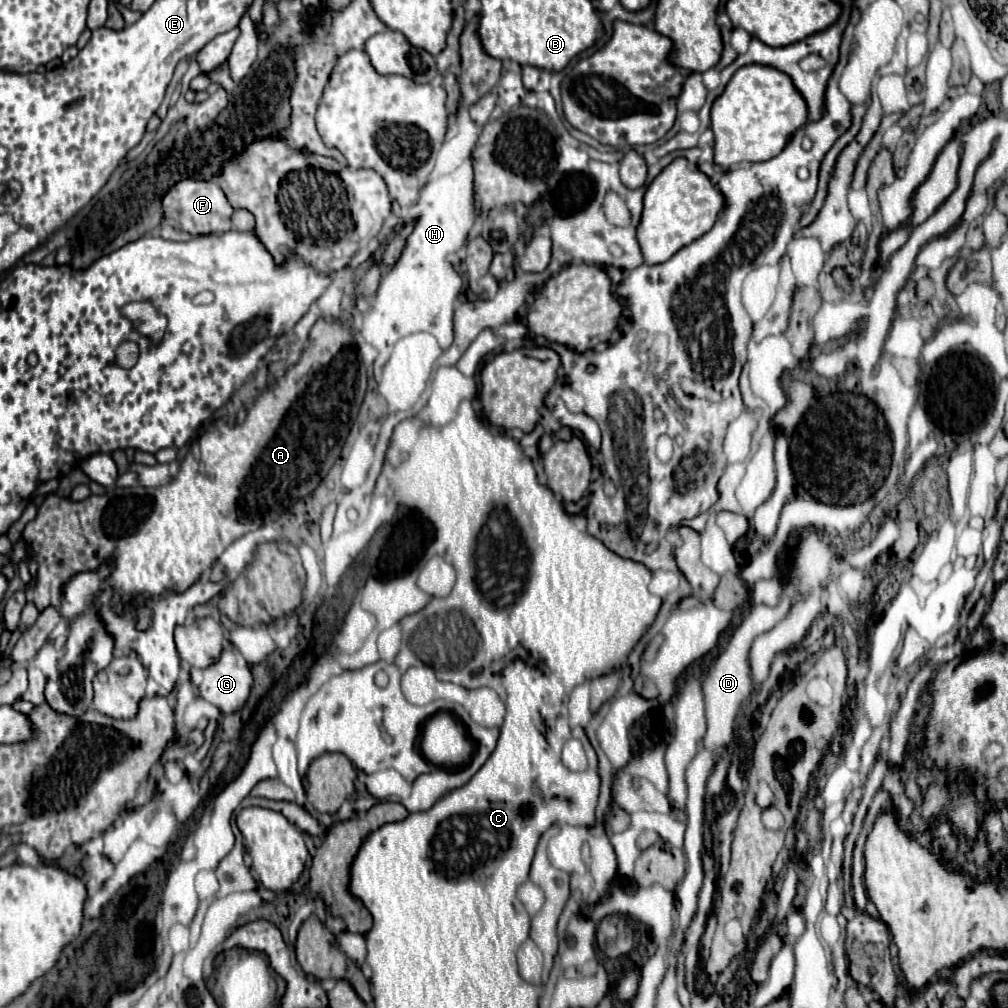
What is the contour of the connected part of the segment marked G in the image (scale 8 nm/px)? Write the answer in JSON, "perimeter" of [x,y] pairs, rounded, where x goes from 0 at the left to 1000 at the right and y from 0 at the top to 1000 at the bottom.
{"perimeter":[[[224,641],[218,655],[210,661],[206,661],[202,665],[202,675],[198,679],[198,690],[210,698],[214,698],[222,708],[232,708],[238,706],[248,690],[250,685],[250,667],[246,663],[246,659],[234,649],[234,645],[230,641]]]}

